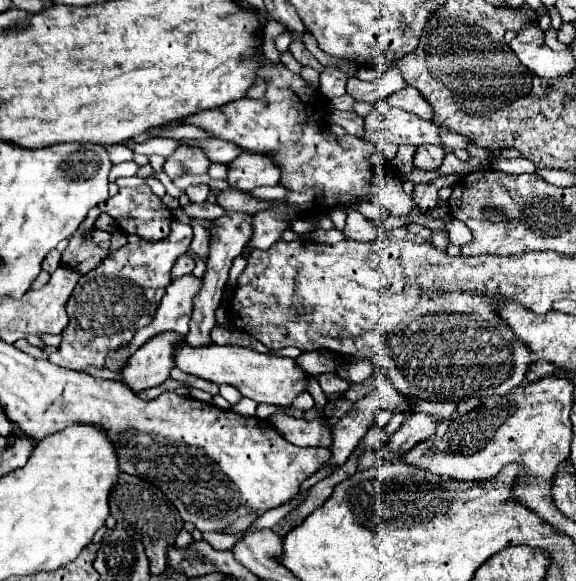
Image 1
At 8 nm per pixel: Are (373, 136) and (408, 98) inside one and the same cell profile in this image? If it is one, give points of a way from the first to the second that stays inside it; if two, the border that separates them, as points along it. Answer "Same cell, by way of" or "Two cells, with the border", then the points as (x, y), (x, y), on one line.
Two cells, with the border (386, 100), (386, 102), (391, 107), (398, 107), (399, 109), (408, 111), (409, 113), (418, 115), (419, 117), (421, 117), (421, 119), (432, 120)

